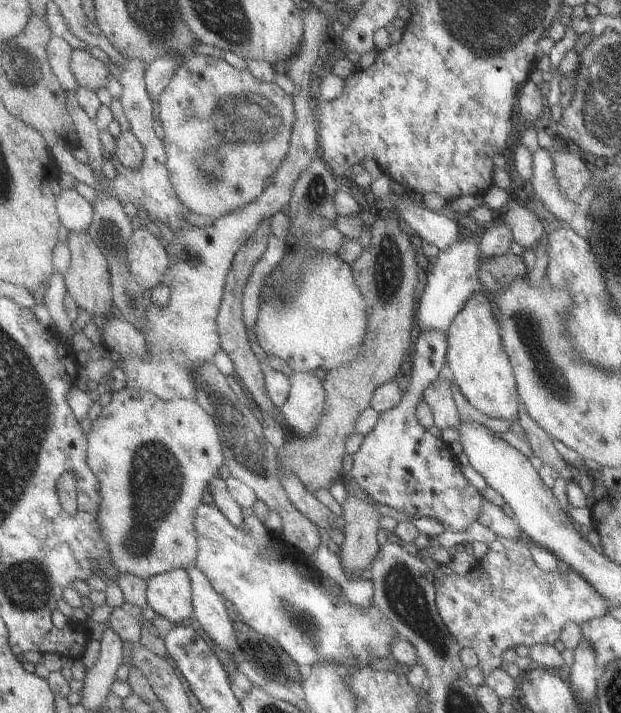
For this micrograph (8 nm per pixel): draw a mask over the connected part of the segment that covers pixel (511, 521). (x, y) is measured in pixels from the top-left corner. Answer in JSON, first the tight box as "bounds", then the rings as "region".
{"bounds":[478,499,526,540],"region":[[[482,499],[482,512],[478,516],[478,521],[486,528],[490,528],[497,537],[508,540],[526,539],[521,532],[515,517],[510,517],[502,511],[502,507],[494,505],[488,500]]]}

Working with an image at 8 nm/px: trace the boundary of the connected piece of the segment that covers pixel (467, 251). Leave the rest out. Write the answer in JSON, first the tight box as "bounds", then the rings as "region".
{"bounds":[415,231,488,332],"region":[[[463,231],[462,238],[450,244],[446,250],[438,253],[432,260],[432,272],[427,275],[427,282],[415,310],[416,330],[440,330],[447,332],[454,317],[462,310],[462,307],[474,292],[488,294],[480,284],[479,272],[479,244],[474,240],[472,234]]]}

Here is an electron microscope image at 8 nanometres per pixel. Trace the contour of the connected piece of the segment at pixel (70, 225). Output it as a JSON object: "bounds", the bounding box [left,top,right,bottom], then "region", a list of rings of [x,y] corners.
{"bounds":[58,189,95,232],"region":[[[64,189],[58,195],[58,210],[60,211],[62,224],[70,232],[90,232],[94,224],[95,207],[78,192],[78,190]]]}

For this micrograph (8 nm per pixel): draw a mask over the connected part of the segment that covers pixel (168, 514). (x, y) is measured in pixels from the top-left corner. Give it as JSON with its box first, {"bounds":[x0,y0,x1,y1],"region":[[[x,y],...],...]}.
{"bounds":[89,387,227,579],"region":[[[126,387],[120,392],[113,393],[111,403],[103,409],[101,415],[93,421],[93,427],[89,433],[89,463],[92,470],[101,479],[102,514],[98,514],[98,520],[102,522],[102,532],[106,536],[106,542],[110,544],[112,552],[112,564],[118,568],[120,575],[137,574],[145,579],[157,577],[159,574],[170,572],[177,568],[190,568],[197,564],[198,555],[201,553],[201,539],[198,538],[197,514],[204,502],[206,493],[211,492],[211,482],[227,469],[224,440],[217,419],[211,412],[197,400],[166,400],[148,390],[137,387]]]}

